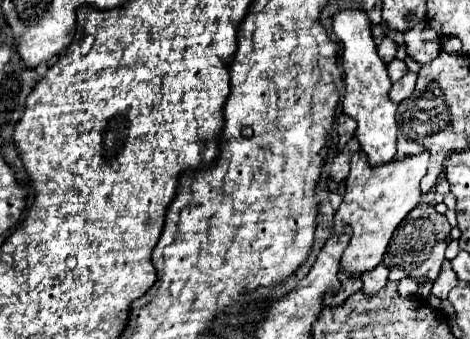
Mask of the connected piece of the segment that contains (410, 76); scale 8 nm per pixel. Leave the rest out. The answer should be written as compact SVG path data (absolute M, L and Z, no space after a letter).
M407 72L401 80L397 80L389 92L391 100L393 102L401 102L405 100L413 90L415 90L415 80L417 80L417 74L415 72Z

